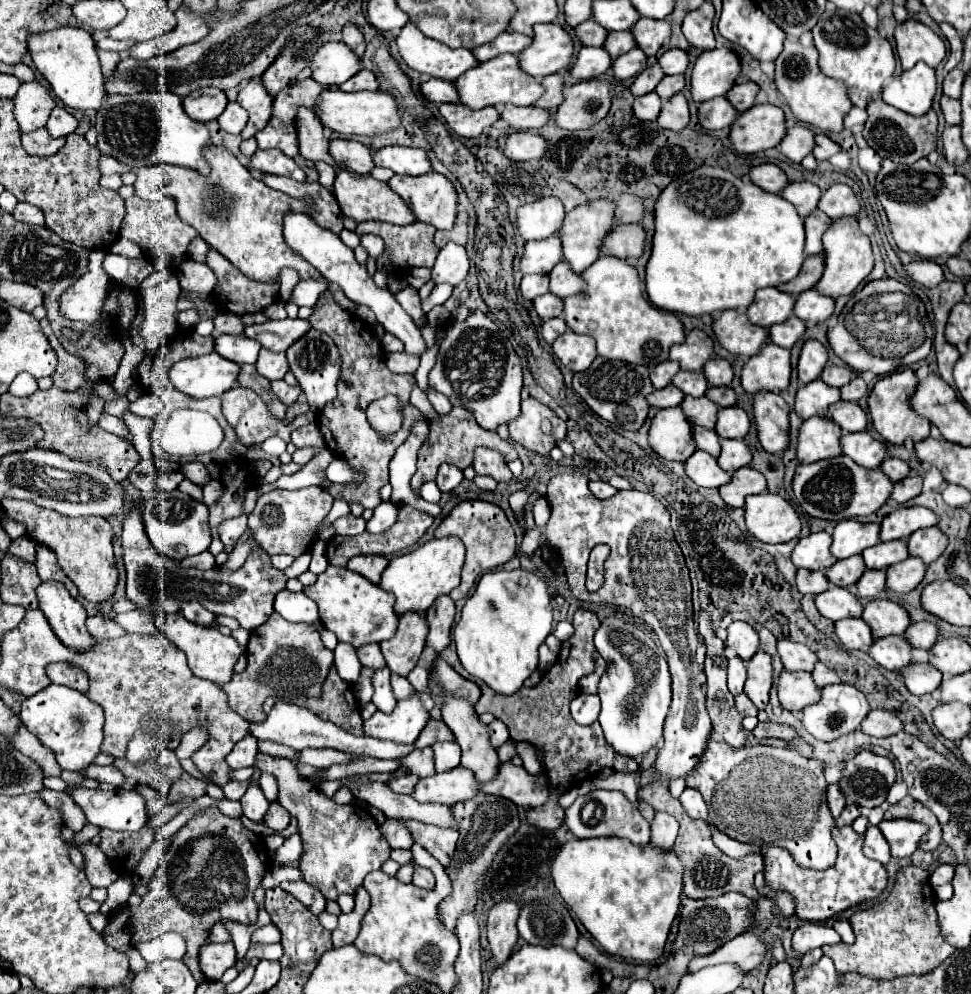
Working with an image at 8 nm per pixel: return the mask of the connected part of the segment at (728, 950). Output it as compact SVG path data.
M744 932L726 942L724 946L716 948L712 954L692 958L688 964L688 974L694 974L704 966L714 966L714 964L734 964L740 970L750 972L762 962L764 954L766 954L766 944L752 932Z

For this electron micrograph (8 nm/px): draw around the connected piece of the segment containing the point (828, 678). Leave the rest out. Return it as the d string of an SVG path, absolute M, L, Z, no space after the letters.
M816 662L814 670L812 670L812 678L814 678L814 682L816 682L818 688L820 688L820 686L826 686L826 684L836 684L836 682L840 682L840 678L838 678L830 668L826 668L822 662Z

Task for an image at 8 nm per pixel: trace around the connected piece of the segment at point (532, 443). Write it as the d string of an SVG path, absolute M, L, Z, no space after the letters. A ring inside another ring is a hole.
M526 398L522 402L522 412L514 422L508 424L508 430L514 444L520 444L540 456L548 456L560 440L566 440L566 424L548 406L534 398ZM542 420L552 424L550 434L542 432Z

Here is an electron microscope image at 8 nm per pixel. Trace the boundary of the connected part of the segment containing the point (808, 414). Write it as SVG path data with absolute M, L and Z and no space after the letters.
M818 378L818 380L814 380L814 382L798 388L794 410L796 410L796 414L802 420L812 418L812 416L824 416L826 410L828 410L828 406L834 404L834 402L838 402L838 400L840 400L840 390L826 386Z

